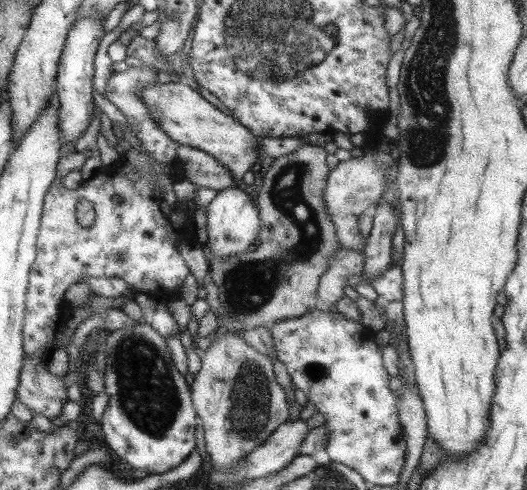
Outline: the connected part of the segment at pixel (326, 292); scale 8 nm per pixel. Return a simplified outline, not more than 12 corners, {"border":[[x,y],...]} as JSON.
{"border":[[339,249],[318,282],[319,311],[335,312],[361,253]]}

